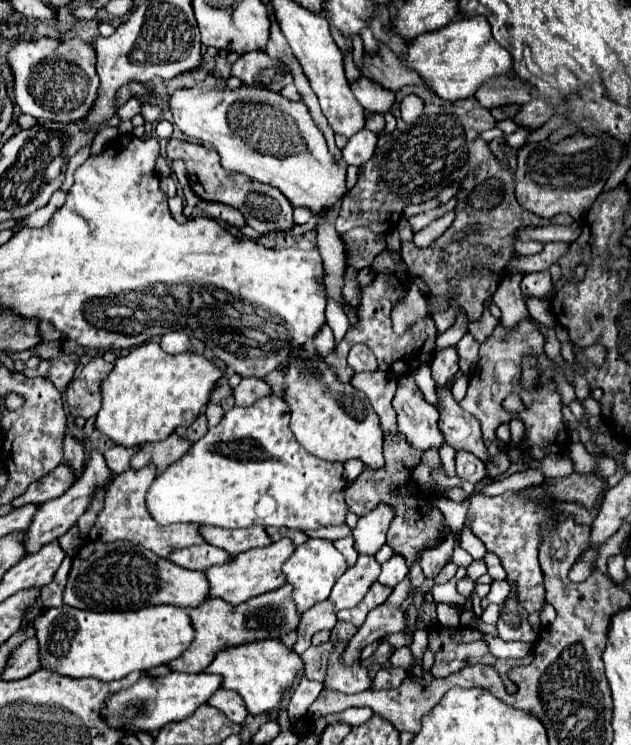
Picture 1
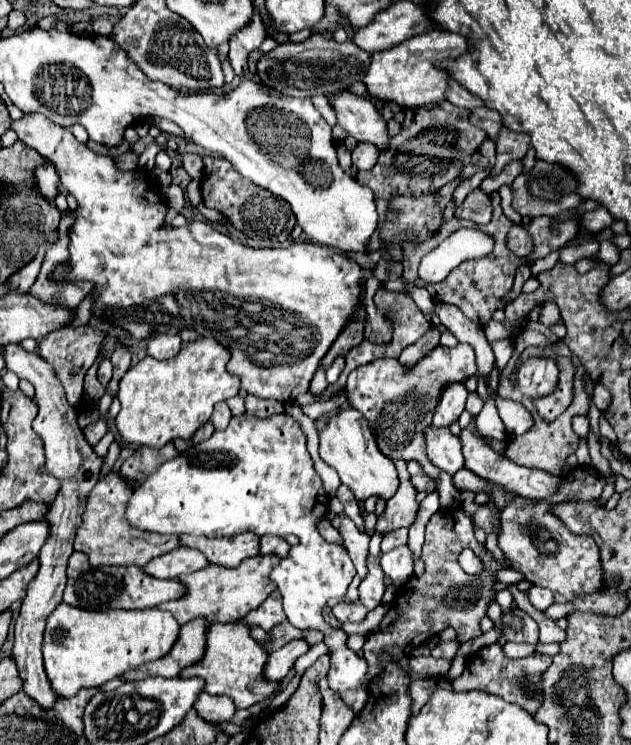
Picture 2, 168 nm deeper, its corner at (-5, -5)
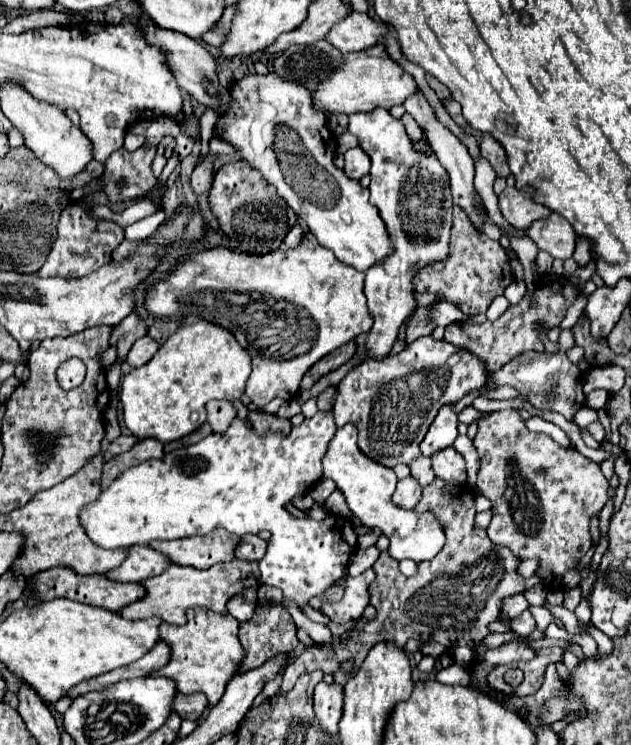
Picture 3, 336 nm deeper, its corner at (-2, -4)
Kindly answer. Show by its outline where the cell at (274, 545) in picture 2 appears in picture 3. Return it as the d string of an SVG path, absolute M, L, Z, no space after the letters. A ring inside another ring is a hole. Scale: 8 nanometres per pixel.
M243 535L241 543L237 545L235 557L237 559L247 559L247 561L259 561L265 555L265 541L257 535Z

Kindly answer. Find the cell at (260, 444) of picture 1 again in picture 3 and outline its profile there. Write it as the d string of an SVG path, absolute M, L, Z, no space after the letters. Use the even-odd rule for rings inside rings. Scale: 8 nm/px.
M317 413L315 417L305 419L301 425L293 427L287 437L281 437L279 433L261 437L255 429L247 429L241 419L235 419L227 433L211 433L195 445L175 449L161 459L149 459L137 467L129 467L129 471L123 471L107 489L101 491L97 501L81 509L81 527L85 527L89 539L93 539L93 543L101 549L125 549L131 545L147 545L155 539L171 541L205 535L217 525L223 525L229 533L239 537L245 533L269 531L271 539L267 541L267 551L259 561L261 581L265 585L279 587L285 597L293 599L301 607L313 595L323 593L345 575L349 557L357 547L357 533L345 517L329 515L325 521L313 521L291 517L285 511L285 503L307 493L315 481L323 477L321 459L325 457L336 431L333 413Z

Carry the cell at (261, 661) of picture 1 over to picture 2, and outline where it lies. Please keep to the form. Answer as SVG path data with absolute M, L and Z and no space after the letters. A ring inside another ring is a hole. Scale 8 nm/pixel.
M212 624L208 630L206 654L204 658L184 668L180 676L192 678L200 676L206 680L206 692L210 694L226 694L234 700L236 708L250 708L274 696L280 688L280 682L264 680L264 664L268 662L268 650L264 644L250 636L250 628L242 624Z

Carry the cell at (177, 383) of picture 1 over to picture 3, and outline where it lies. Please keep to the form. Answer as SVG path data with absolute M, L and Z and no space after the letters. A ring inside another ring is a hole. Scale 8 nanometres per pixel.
M195 319L191 323L179 325L179 329L159 347L159 351L153 355L149 363L145 363L139 369L133 369L129 375L121 381L121 403L123 403L123 417L129 431L139 439L159 439L161 443L177 441L193 431L197 431L205 419L205 403L211 399L227 399L227 401L241 401L249 403L249 397L245 395L245 383L251 373L251 359L247 349L243 349L235 335L211 321Z

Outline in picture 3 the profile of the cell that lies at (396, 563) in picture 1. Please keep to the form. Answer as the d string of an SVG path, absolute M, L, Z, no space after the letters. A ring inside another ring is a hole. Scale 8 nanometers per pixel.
M351 423L343 429L337 429L335 437L329 443L327 455L323 457L323 475L333 479L341 493L347 499L349 509L365 523L375 525L381 529L383 535L389 537L389 555L397 561L401 559L413 559L417 563L433 559L441 547L445 545L445 533L439 523L439 519L431 513L417 513L417 511L405 511L397 507L391 497L395 491L395 473L389 467L383 467L369 457L365 457L357 447L357 427Z

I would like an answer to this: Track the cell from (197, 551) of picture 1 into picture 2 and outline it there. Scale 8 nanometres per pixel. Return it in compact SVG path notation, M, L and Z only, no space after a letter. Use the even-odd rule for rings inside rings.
M182 546L150 560L150 564L144 566L144 572L148 572L154 578L164 580L164 578L178 578L182 574L190 574L206 566L208 566L208 558L202 552Z

